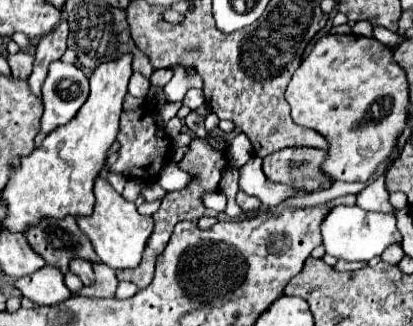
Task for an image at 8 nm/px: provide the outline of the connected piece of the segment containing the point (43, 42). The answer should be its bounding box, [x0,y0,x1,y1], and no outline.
[28,18,68,96]

